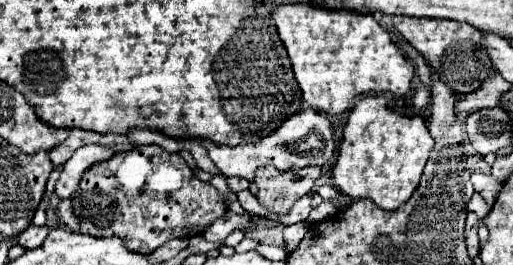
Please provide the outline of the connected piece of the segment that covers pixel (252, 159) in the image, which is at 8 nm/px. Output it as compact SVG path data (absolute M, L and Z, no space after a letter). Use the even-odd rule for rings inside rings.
M303 109L303 115L295 115L291 119L287 119L279 131L275 129L271 135L255 141L255 143L239 143L235 147L229 145L215 145L213 141L199 141L209 157L213 159L213 163L217 165L217 169L225 175L237 175L237 177L245 177L247 181L253 181L255 171L263 165L273 165L279 171L289 171L289 169L299 169L305 165L325 165L331 157L333 157L333 125L327 119L325 113L313 111L313 109ZM297 133L303 133L301 139L293 139L297 137Z

